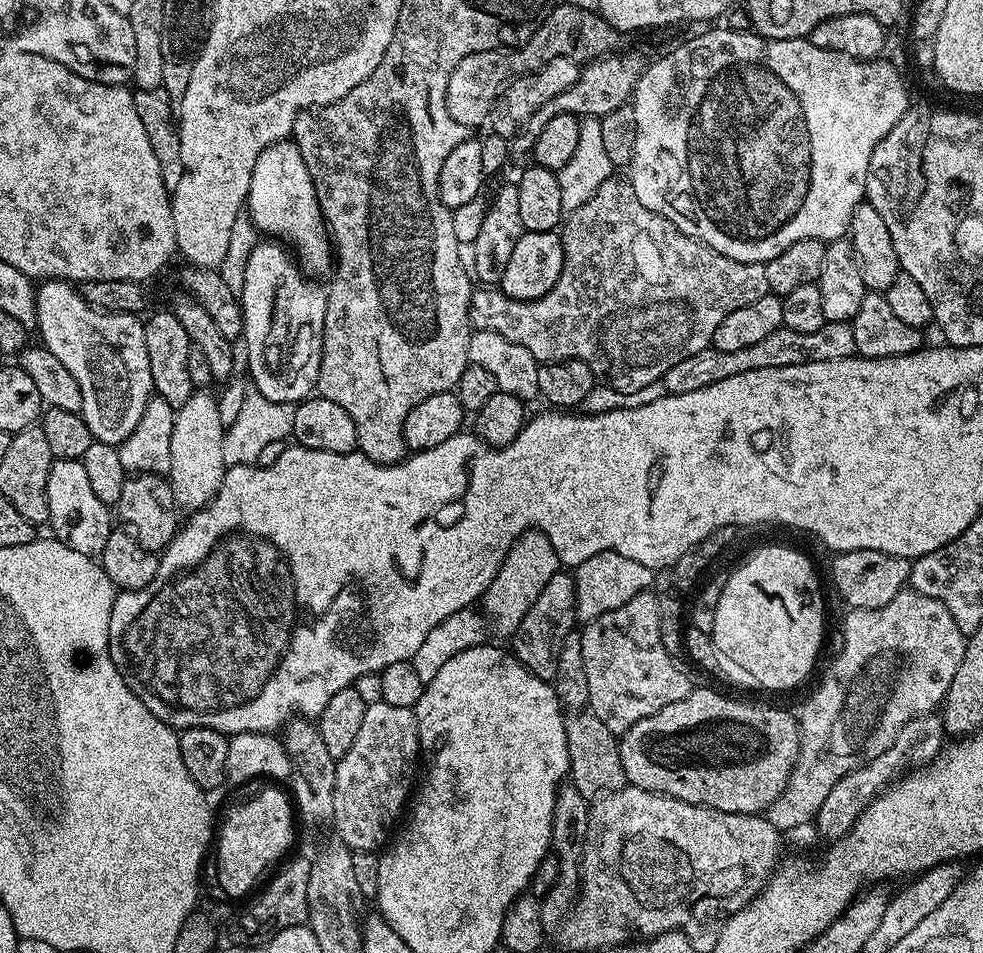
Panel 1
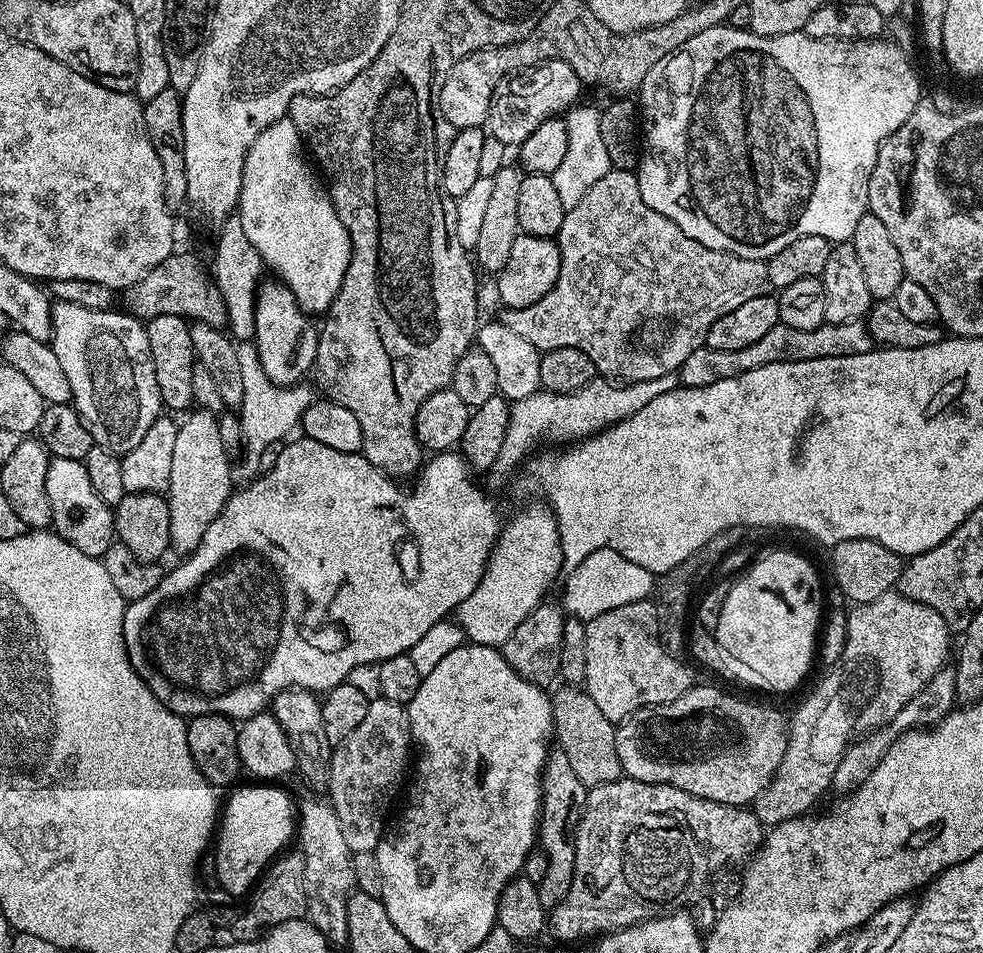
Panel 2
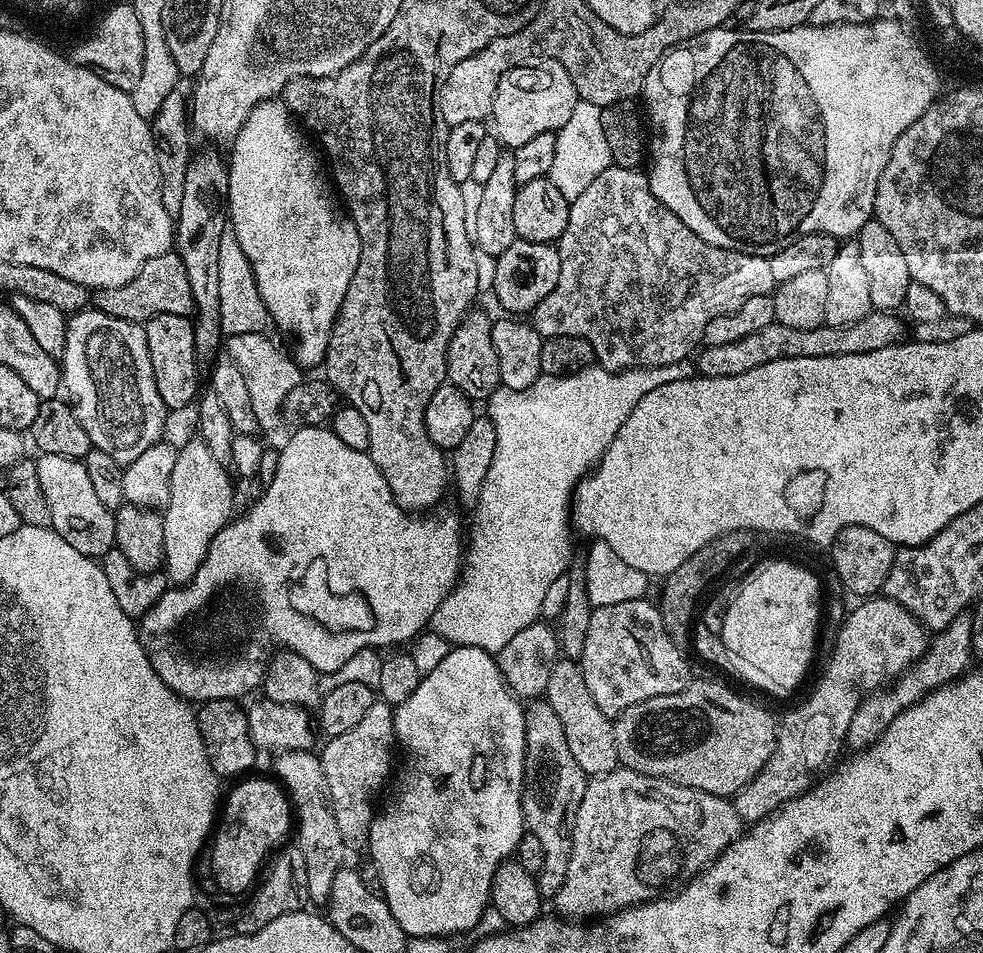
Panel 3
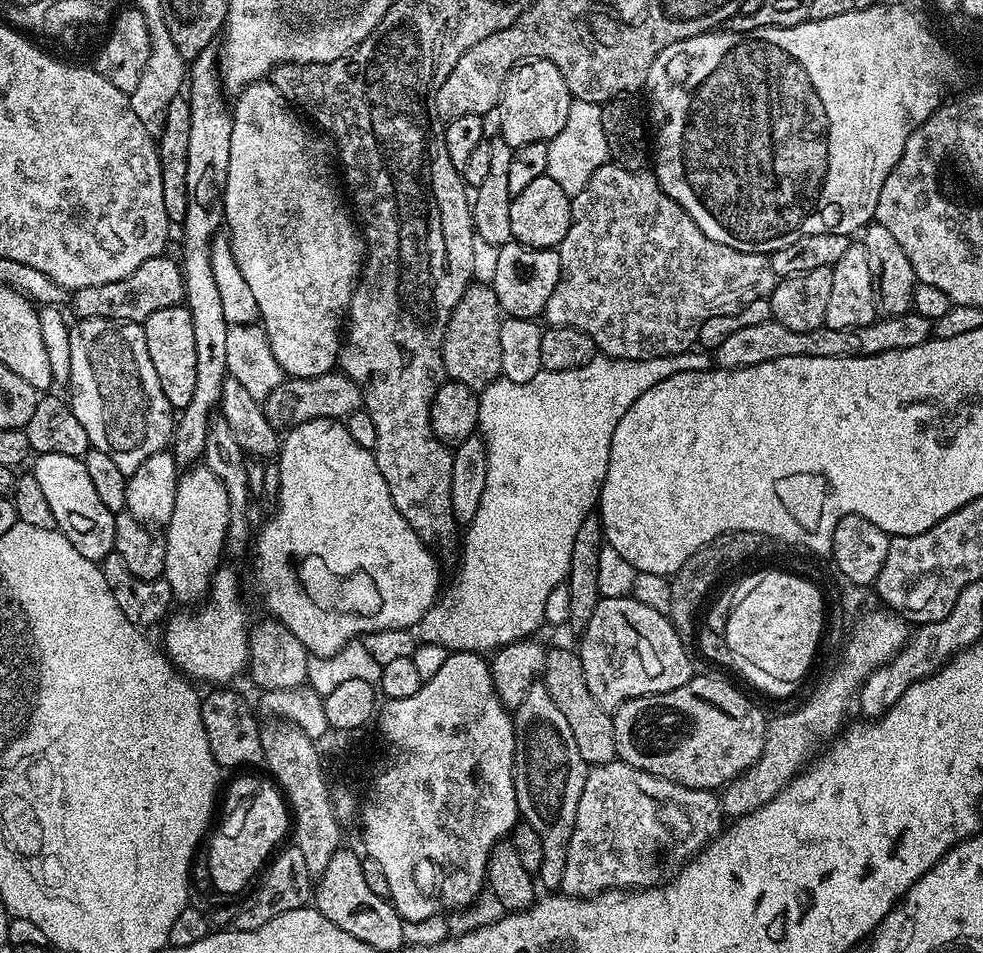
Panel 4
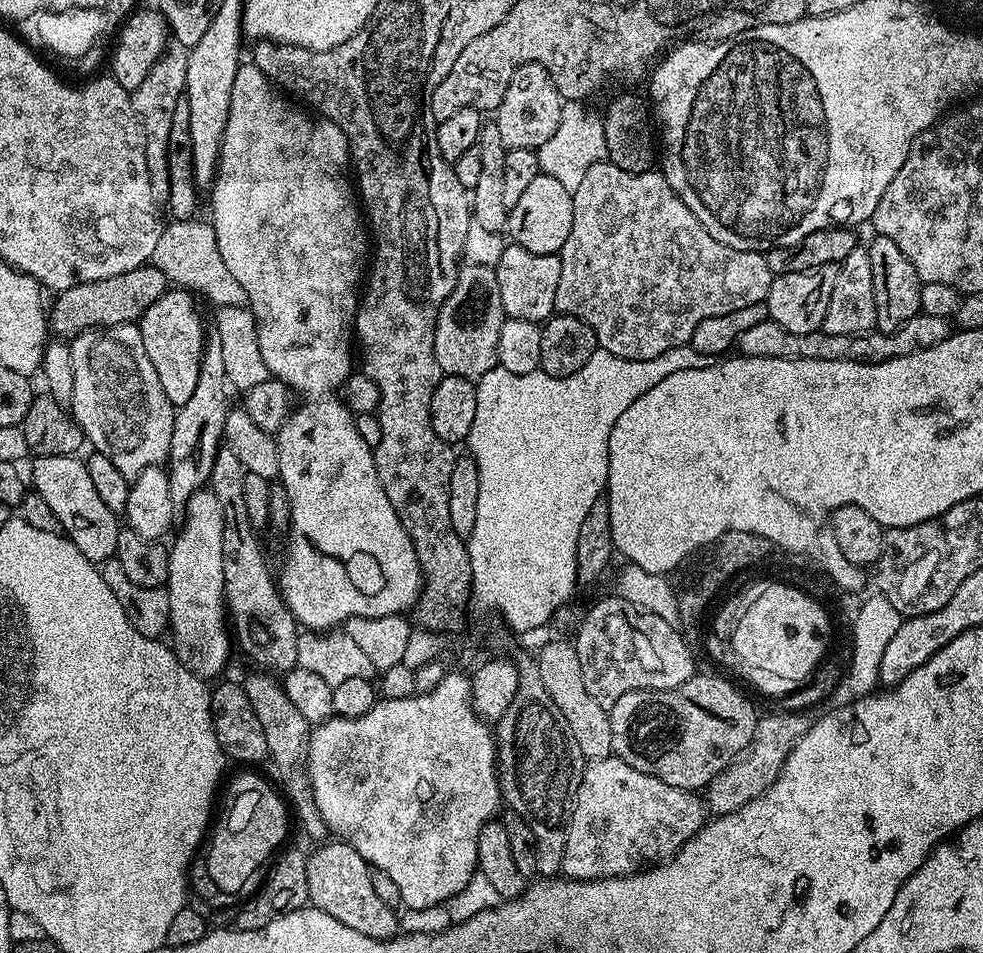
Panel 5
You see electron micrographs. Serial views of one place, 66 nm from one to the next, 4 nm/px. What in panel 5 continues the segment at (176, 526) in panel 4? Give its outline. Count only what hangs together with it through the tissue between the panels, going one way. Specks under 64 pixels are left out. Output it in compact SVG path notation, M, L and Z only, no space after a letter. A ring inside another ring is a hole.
M201 490L190 498L188 511L183 513L184 525L175 533L176 541L170 544L168 561L170 574L167 589L170 598L170 629L171 647L176 657L191 670L195 676L209 678L216 676L228 664L228 651L234 648L234 640L226 623L226 605L224 603L224 575L222 574L222 502L214 498L211 490Z

